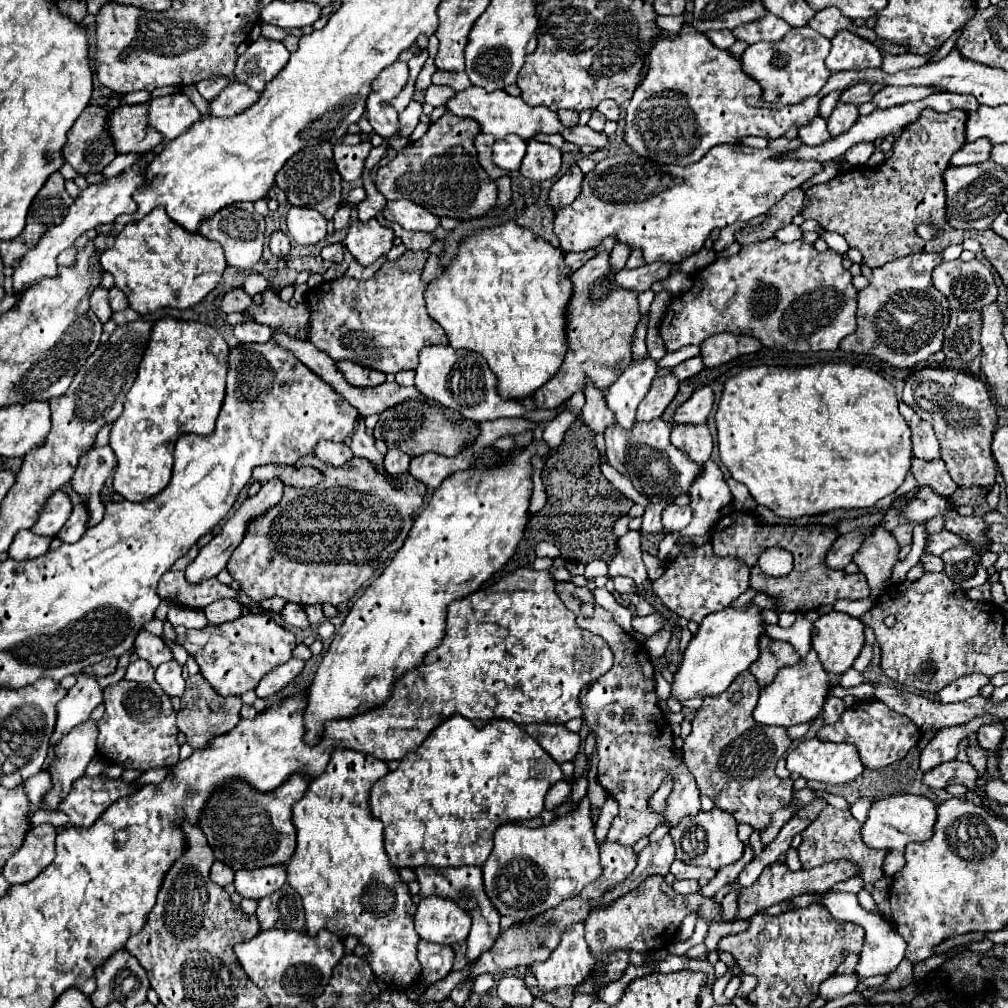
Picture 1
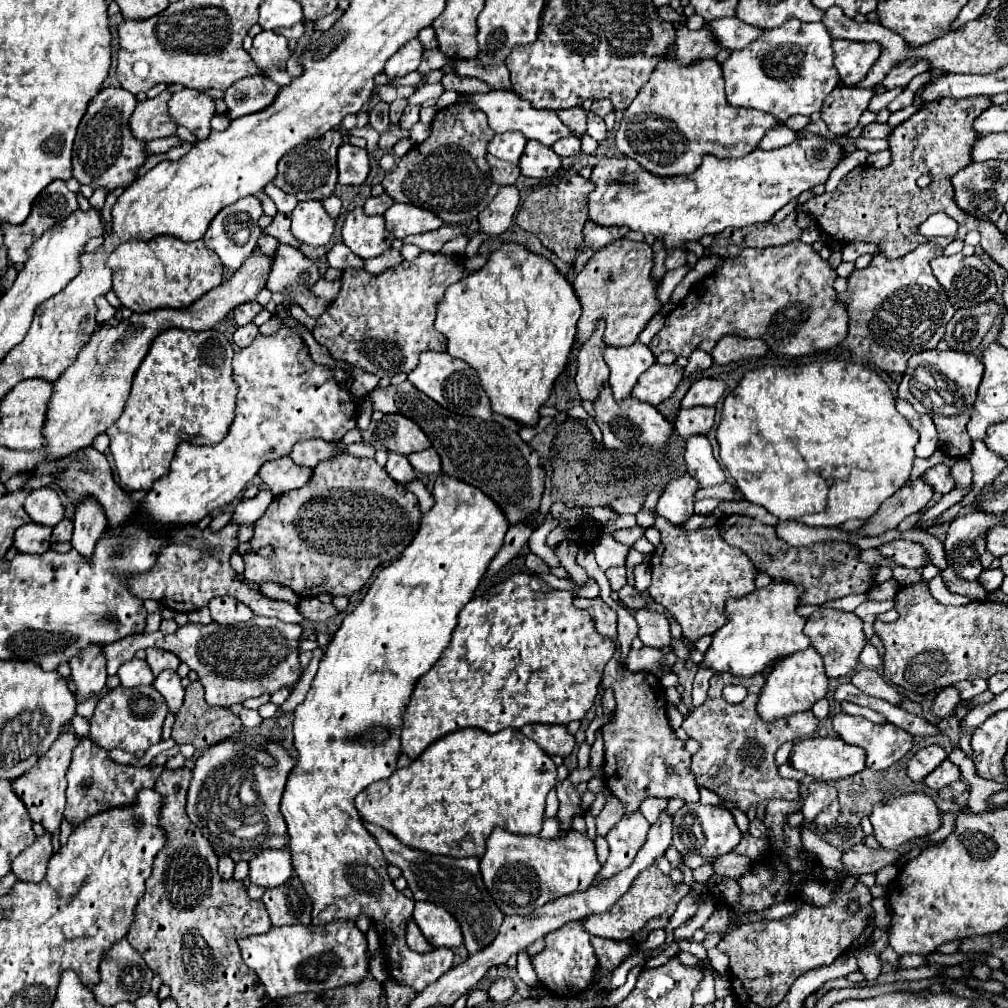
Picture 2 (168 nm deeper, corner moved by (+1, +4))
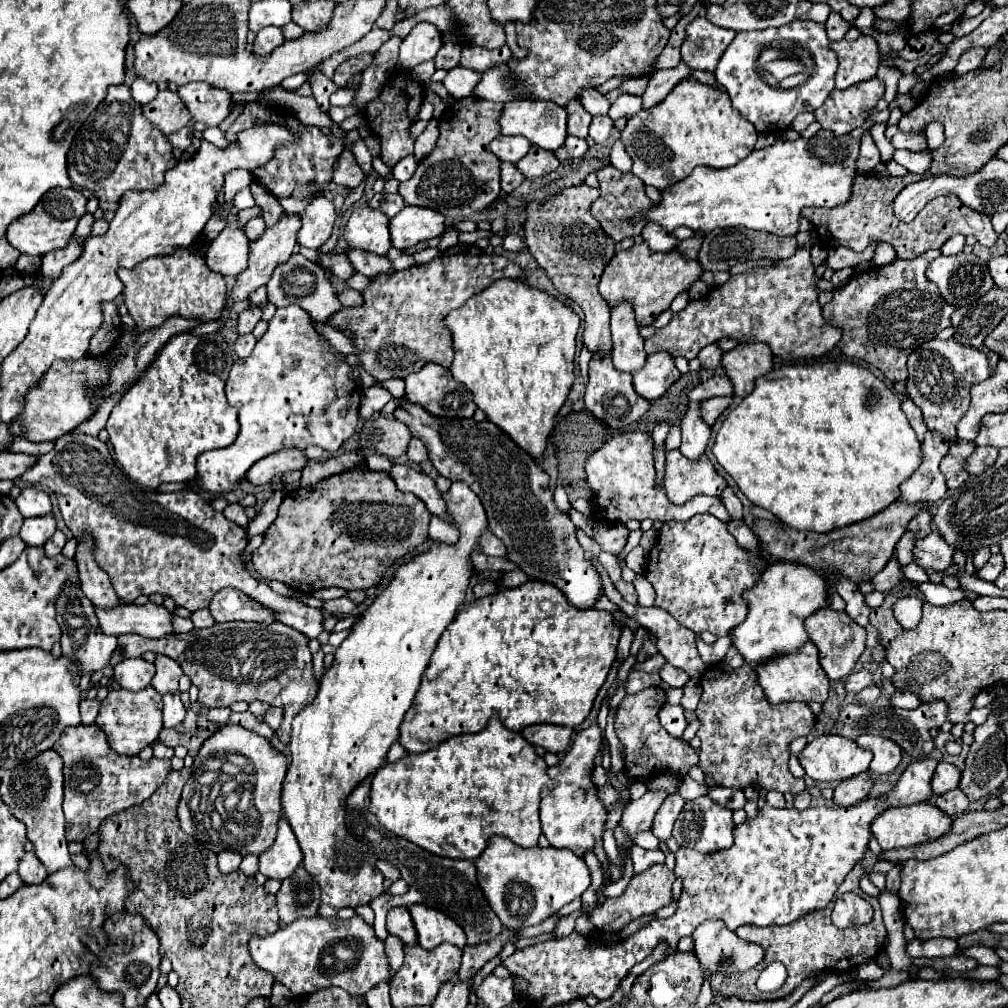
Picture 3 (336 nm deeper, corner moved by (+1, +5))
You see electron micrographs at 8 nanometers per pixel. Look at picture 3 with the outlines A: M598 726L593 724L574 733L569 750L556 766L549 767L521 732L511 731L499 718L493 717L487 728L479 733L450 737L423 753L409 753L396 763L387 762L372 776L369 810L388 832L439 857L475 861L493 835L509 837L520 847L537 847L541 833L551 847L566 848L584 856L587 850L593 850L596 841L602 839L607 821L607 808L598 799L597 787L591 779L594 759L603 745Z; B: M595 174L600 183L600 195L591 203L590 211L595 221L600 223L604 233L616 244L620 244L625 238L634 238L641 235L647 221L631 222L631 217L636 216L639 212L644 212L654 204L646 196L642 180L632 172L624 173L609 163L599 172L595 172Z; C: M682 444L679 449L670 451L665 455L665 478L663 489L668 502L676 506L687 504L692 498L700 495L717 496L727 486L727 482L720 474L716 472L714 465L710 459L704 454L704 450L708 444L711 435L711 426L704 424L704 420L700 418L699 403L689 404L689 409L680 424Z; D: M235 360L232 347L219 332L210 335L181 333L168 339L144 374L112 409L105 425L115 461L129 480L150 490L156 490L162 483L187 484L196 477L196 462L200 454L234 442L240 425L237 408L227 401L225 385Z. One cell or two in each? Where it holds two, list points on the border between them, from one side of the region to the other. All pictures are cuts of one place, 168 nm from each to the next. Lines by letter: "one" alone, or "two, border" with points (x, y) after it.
A: two, border (549, 767), (546, 770), (548, 782), (540, 792), (538, 809), (542, 832)
B: one
C: two, border (678, 450), (689, 460), (697, 460), (704, 455)
D: one

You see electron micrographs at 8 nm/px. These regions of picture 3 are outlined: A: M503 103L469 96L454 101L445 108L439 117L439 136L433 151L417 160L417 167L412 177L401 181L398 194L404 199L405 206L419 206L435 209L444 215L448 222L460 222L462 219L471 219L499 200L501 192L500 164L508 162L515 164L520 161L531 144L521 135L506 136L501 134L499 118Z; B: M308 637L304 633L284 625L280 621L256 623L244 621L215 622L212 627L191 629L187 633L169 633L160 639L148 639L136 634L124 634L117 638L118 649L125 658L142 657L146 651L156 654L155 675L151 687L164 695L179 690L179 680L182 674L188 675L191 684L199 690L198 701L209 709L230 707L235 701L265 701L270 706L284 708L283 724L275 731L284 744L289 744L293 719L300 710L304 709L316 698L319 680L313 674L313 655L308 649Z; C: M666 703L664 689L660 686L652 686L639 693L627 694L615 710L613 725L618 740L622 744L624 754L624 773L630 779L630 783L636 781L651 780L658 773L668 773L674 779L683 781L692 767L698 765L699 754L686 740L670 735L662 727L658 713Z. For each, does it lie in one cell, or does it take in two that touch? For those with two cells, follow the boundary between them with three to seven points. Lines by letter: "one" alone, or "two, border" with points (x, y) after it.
A: two, border (501, 134), (488, 145), (490, 150), (501, 161)
B: two, border (156, 654), (165, 654), (172, 658), (180, 666), (183, 673)
C: one

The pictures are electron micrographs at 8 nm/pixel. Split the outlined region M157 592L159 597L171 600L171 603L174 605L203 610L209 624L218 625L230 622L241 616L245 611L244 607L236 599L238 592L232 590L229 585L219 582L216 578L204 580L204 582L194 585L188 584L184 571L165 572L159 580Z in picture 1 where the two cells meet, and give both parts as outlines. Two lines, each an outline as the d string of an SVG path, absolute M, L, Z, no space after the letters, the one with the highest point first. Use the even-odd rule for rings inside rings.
M167 571L159 580L159 597L167 598L177 606L203 610L207 605L222 598L236 599L238 592L232 590L216 578L204 580L197 584L186 582L184 571Z
M222 598L215 600L215 602L203 608L203 612L208 620L209 624L224 624L235 620L243 614L245 611L244 607L233 598Z

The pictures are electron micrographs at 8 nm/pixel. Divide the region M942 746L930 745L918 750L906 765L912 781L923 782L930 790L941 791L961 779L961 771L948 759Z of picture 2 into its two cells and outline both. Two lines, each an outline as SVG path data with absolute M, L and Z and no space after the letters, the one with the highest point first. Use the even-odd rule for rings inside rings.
M930 745L918 750L906 765L906 774L912 781L923 782L928 774L948 759L942 746Z
M949 759L944 760L938 768L935 768L931 774L926 776L923 783L930 790L941 791L941 789L949 786L953 782L961 779L961 771L956 764L953 764Z

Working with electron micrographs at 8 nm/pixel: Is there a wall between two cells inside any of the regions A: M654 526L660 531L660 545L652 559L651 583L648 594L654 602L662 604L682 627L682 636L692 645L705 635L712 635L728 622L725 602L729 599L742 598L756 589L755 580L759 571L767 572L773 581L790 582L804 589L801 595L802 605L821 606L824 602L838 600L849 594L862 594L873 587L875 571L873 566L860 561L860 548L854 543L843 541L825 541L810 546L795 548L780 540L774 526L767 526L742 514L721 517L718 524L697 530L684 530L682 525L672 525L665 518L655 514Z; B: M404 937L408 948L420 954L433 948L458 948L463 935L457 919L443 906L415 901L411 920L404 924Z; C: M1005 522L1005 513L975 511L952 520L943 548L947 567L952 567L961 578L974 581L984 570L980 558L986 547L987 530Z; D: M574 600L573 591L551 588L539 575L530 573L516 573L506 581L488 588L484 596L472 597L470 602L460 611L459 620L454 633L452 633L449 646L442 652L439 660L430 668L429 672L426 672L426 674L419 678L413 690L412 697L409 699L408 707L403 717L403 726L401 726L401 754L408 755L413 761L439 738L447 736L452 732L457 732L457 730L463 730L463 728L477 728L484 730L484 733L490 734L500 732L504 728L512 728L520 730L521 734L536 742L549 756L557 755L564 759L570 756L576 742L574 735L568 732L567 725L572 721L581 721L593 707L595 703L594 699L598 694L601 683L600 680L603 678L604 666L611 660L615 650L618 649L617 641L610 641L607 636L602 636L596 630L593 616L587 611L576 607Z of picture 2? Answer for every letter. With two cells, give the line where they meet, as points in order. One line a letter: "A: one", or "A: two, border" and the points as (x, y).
A: two, border (717, 524), (720, 536), (729, 544), (738, 547), (758, 571)
B: two, border (411, 919), (417, 925), (420, 933), (433, 947)
C: one
D: two, border (566, 725), (539, 722), (527, 723), (520, 730)

